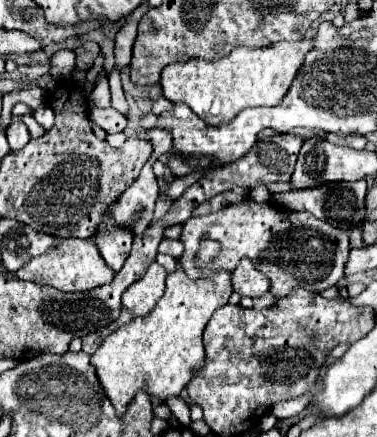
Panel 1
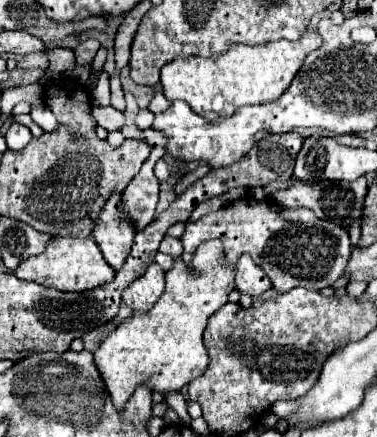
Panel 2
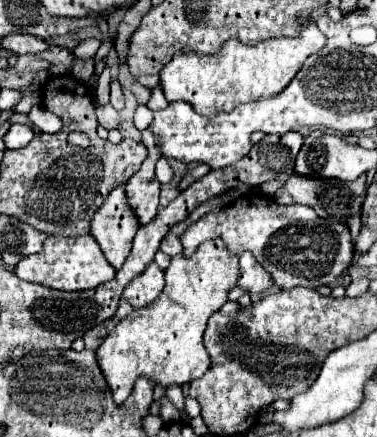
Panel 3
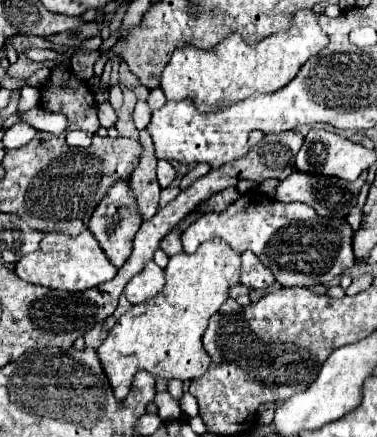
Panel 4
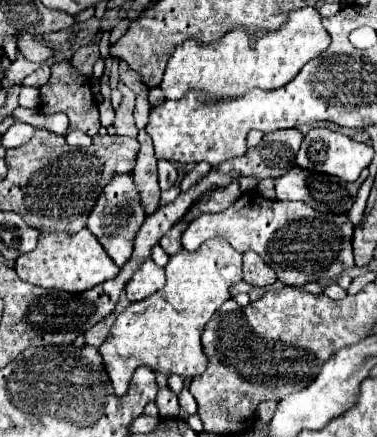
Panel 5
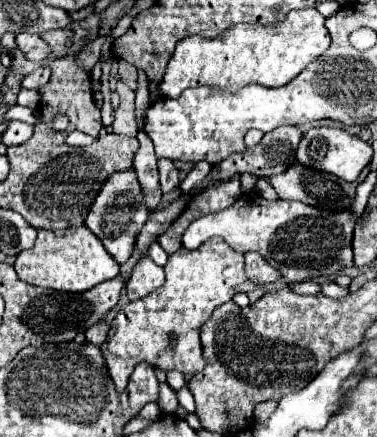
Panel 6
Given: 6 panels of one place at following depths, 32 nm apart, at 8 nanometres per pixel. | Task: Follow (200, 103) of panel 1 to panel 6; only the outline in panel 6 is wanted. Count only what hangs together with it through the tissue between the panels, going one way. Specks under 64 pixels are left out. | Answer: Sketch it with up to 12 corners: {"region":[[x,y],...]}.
{"region":[[316,8],[176,44],[160,90],[284,86],[330,46]]}

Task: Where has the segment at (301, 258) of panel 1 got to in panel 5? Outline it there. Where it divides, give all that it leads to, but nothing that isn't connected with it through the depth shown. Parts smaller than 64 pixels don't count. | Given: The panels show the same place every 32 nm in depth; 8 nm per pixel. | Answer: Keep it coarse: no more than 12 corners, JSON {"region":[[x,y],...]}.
{"region":[[246,192],[182,234],[254,250],[288,286],[354,266],[348,214]]}

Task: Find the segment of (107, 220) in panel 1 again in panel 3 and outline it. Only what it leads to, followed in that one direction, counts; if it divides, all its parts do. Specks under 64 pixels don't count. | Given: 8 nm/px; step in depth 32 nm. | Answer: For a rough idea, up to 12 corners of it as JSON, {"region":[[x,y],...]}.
{"region":[[126,188],[96,210],[90,234],[118,270],[140,222]]}

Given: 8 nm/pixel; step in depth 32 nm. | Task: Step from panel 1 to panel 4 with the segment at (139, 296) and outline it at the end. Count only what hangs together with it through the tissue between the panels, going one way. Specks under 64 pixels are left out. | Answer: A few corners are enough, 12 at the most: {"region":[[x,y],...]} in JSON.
{"region":[[148,262],[124,294],[142,304],[164,288],[164,270]]}

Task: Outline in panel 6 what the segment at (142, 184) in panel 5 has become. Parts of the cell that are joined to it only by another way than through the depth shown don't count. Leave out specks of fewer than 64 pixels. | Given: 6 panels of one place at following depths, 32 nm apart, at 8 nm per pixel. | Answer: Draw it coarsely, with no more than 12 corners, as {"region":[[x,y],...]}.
{"region":[[144,130],[134,156],[148,210],[160,204],[158,156]]}

